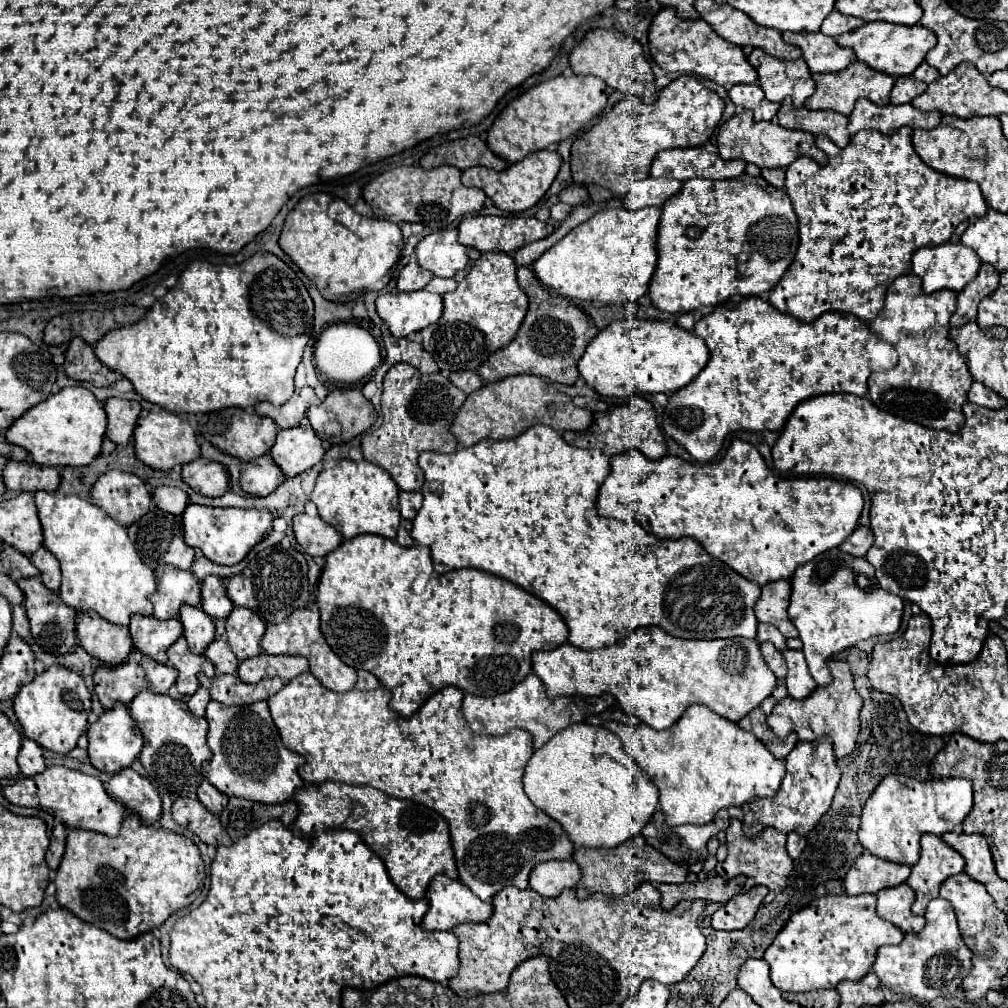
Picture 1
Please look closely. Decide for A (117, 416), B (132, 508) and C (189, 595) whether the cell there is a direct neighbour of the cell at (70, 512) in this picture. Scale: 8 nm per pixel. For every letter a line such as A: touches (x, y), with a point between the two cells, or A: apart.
A: apart
B: touches (106, 512)
C: touches (154, 593)

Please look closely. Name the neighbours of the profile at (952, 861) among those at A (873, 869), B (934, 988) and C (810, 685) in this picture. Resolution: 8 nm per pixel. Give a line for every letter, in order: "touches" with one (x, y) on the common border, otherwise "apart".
A: touches (908, 875)
B: touches (927, 905)
C: apart

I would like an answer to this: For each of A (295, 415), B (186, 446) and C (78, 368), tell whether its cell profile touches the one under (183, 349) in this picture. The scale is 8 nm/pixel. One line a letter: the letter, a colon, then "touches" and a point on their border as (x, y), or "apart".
A: touches (273, 403)
B: touches (172, 411)
C: touches (104, 363)

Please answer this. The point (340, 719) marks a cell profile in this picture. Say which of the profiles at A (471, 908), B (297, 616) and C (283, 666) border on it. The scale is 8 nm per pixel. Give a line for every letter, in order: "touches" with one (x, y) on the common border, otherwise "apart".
A: touches (473, 891)
B: touches (328, 687)
C: touches (296, 675)

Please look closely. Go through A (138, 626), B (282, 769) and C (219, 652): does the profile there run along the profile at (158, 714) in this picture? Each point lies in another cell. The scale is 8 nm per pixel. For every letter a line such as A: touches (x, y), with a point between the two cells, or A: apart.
A: apart
B: touches (208, 746)
C: apart

